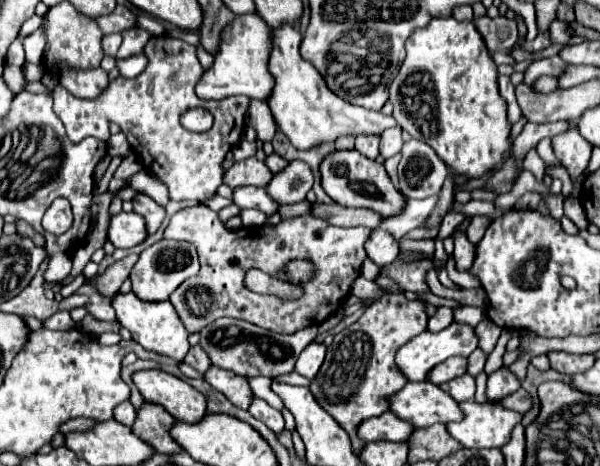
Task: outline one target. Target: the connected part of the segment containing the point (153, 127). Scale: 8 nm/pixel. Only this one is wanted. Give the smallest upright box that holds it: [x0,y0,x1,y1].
[53,36,249,202]

